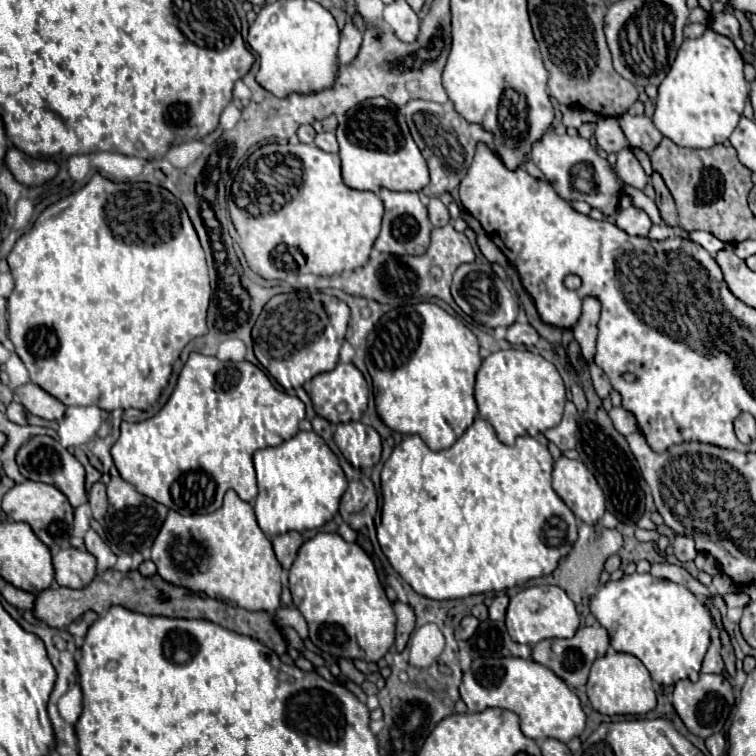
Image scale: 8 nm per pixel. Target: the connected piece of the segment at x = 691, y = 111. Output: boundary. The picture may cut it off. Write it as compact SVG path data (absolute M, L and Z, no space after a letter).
M712 28L680 46L668 76L658 86L656 110L652 116L654 126L672 142L686 148L708 148L722 144L736 128L750 84L744 80L744 60L734 42Z

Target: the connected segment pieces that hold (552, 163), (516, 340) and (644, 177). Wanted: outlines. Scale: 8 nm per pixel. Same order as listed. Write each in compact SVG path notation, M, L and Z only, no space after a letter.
M546 132L540 140L532 144L530 156L534 164L542 170L544 178L564 200L584 200L592 208L598 208L604 216L612 216L618 210L620 200L618 176L610 170L606 158L592 150L588 140L570 134Z
M512 324L508 328L508 334L506 334L506 340L510 344L524 344L526 348L532 348L536 342L538 342L538 332L530 326L530 324Z
M624 148L618 152L618 162L616 162L616 168L618 168L618 176L628 182L630 186L636 186L638 190L644 190L646 184L648 184L648 174L642 170L642 166L638 164L638 160L634 158L634 154Z

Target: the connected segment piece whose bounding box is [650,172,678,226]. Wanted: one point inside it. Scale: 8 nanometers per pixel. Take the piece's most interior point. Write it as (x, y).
(664, 200)

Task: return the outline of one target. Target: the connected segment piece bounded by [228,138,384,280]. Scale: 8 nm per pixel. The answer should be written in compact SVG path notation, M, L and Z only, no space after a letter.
M300 142L292 146L292 154L300 158L300 190L288 184L288 196L296 192L296 198L288 206L280 206L276 214L244 214L234 202L230 202L230 216L240 234L240 248L248 266L262 278L272 278L270 252L278 244L296 246L302 250L308 262L308 272L316 276L332 276L344 270L354 270L368 262L370 250L380 233L384 206L374 192L352 190L342 182L340 156L320 150L315 144Z

